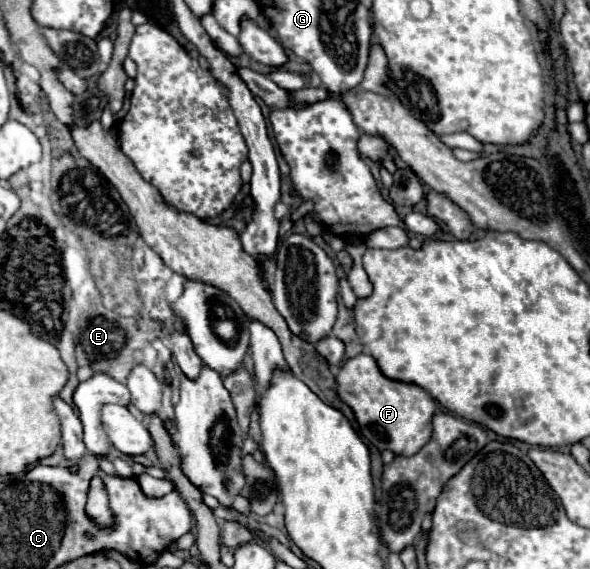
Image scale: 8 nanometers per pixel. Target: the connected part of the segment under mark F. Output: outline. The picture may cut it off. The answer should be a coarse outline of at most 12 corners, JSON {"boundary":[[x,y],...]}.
{"boundary":[[347,360],[339,398],[377,450],[413,456],[433,434],[435,400]]}

